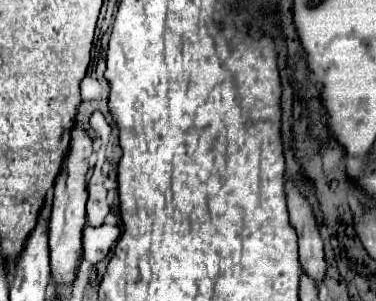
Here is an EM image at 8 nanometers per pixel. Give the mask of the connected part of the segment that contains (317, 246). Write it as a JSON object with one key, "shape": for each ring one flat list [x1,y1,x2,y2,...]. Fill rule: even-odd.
{"shape":[[292,186,288,192,288,212,290,212,290,222,298,232,302,270,306,270,306,274,316,278,316,282,320,284,324,278,324,272,326,272,324,246,322,246,322,238,318,232,318,224,314,218,312,206,298,192,296,186]]}

